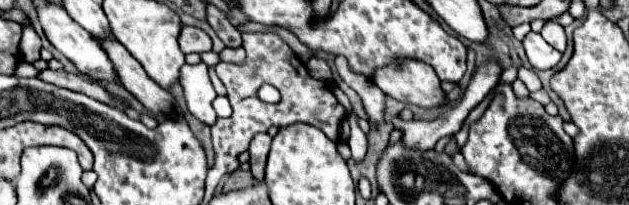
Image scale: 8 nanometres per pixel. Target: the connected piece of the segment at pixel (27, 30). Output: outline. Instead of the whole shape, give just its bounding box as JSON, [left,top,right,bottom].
[20,27,40,63]

